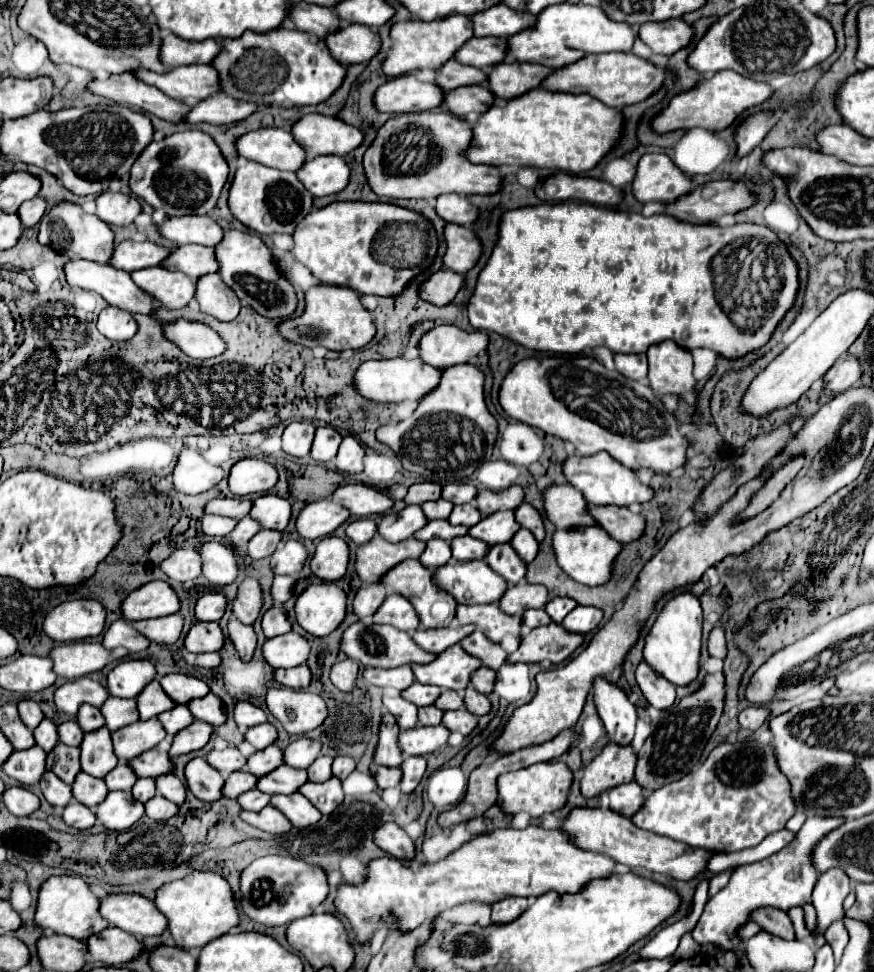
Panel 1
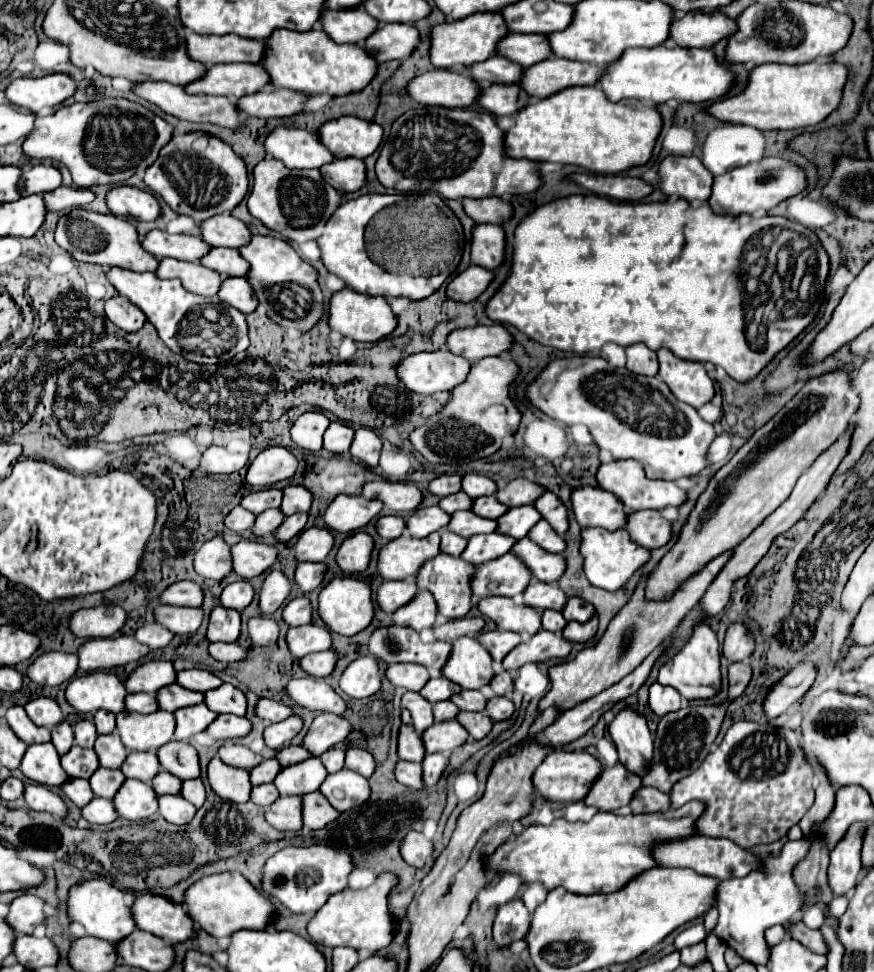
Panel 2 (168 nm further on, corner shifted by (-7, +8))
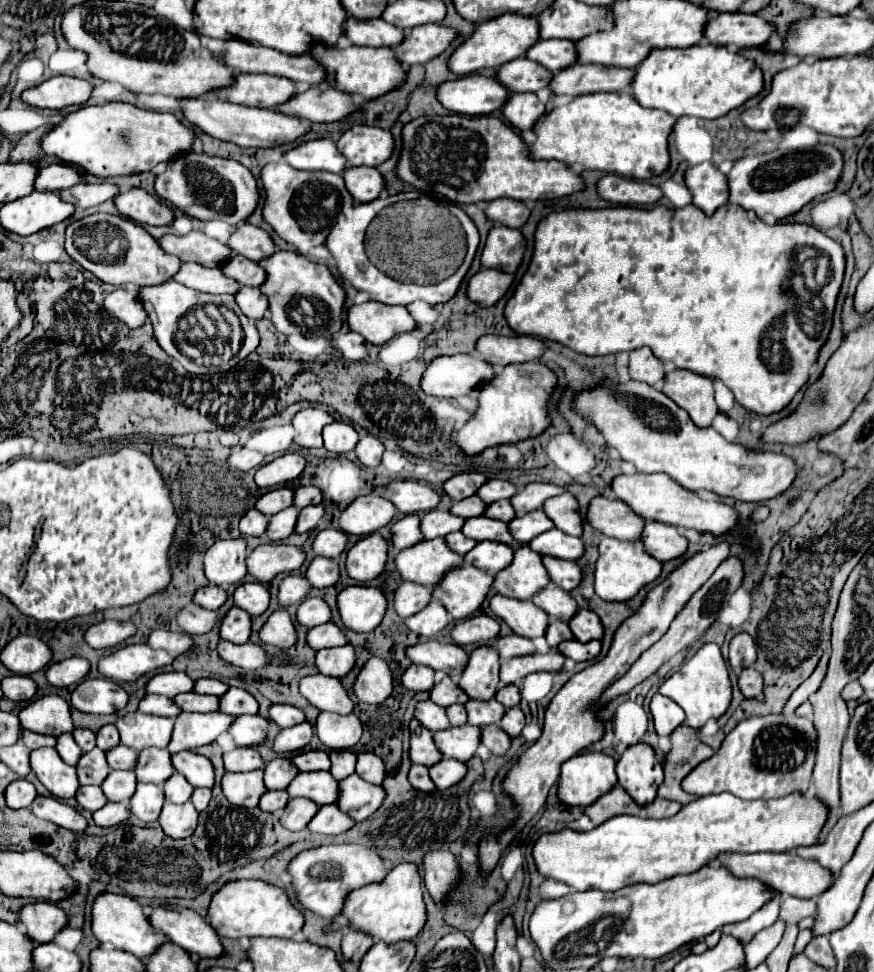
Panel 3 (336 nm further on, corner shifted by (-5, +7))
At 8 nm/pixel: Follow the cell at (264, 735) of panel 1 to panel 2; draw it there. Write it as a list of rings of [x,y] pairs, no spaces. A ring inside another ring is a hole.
[[[290,716],[282,722],[276,722],[276,724],[270,724],[266,730],[264,730],[264,740],[266,740],[266,746],[268,748],[282,748],[282,746],[288,746],[290,740],[300,732],[302,728],[302,720],[298,716]]]

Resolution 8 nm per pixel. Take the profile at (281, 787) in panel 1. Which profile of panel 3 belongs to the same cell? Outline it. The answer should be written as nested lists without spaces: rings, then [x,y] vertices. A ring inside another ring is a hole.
[[[298,773],[296,781],[288,785],[290,797],[308,797],[316,801],[318,805],[330,805],[338,801],[340,785],[338,781],[328,773]]]

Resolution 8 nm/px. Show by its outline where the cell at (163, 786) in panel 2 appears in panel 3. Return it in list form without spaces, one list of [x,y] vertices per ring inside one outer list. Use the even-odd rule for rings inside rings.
[[[174,773],[172,779],[168,783],[164,783],[164,795],[166,795],[166,801],[170,801],[170,803],[178,803],[178,805],[186,803],[192,797],[192,791],[194,791],[194,787],[180,773]]]

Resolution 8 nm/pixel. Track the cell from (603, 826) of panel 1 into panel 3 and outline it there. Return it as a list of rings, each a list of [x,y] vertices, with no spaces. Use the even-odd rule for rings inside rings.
[[[752,853],[748,857],[724,857],[722,865],[728,865],[736,877],[760,877],[760,881],[768,881],[776,891],[800,897],[800,899],[814,899],[828,891],[834,881],[834,873],[822,867],[816,861],[802,859],[792,853]]]

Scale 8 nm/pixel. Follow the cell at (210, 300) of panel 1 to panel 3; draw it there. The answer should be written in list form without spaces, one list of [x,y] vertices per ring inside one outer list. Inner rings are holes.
[[[242,287],[240,293],[236,293],[236,303],[242,309],[242,313],[252,321],[262,319],[268,311],[268,299],[262,295],[260,289]]]

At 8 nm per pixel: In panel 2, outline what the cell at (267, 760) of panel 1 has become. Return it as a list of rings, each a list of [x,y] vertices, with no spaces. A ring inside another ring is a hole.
[[[286,746],[276,750],[276,760],[280,762],[280,766],[292,766],[306,758],[310,758],[310,752],[306,752],[306,748],[302,746]]]

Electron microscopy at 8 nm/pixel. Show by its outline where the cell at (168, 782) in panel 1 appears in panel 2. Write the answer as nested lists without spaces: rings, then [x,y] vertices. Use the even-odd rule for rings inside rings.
[[[194,778],[194,780],[184,780],[182,782],[182,788],[180,788],[180,794],[192,802],[196,808],[200,808],[204,804],[204,798],[206,798],[206,792],[204,792],[204,784],[200,778]]]

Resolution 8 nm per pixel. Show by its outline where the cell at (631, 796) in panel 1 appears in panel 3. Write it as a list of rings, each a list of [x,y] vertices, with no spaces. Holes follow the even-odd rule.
[[[656,797],[656,801],[654,801],[648,809],[644,809],[644,811],[646,811],[646,815],[648,815],[648,817],[662,819],[662,817],[672,817],[672,815],[676,815],[680,809],[682,809],[682,805],[680,805],[680,803],[670,801],[670,799]]]

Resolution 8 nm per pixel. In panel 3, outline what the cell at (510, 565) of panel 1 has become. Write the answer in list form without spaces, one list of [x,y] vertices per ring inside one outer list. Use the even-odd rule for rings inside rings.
[[[542,557],[544,567],[548,569],[550,579],[562,587],[564,591],[576,589],[582,581],[582,569],[576,565],[576,561],[564,561],[564,559],[554,559],[554,557]]]

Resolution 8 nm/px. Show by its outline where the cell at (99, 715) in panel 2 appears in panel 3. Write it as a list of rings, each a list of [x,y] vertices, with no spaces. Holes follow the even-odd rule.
[[[104,725],[104,727],[98,731],[98,747],[100,747],[102,751],[114,749],[118,743],[120,743],[120,735],[118,735],[118,729],[116,729],[114,725]]]

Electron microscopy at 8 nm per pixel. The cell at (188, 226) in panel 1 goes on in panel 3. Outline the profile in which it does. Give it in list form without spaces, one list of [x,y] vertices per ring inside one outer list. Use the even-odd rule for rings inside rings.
[[[242,225],[230,239],[228,245],[232,247],[232,251],[236,255],[244,255],[250,261],[262,261],[272,257],[272,253],[276,251],[276,245],[272,241],[272,237],[254,225]]]

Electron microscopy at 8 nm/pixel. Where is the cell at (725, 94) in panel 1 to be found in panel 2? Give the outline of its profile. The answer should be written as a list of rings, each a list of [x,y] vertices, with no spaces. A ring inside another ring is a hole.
[[[808,62],[802,66],[764,64],[748,74],[742,92],[712,102],[706,112],[722,122],[746,124],[760,130],[792,130],[808,128],[822,122],[832,110],[838,108],[848,70],[836,62]]]

